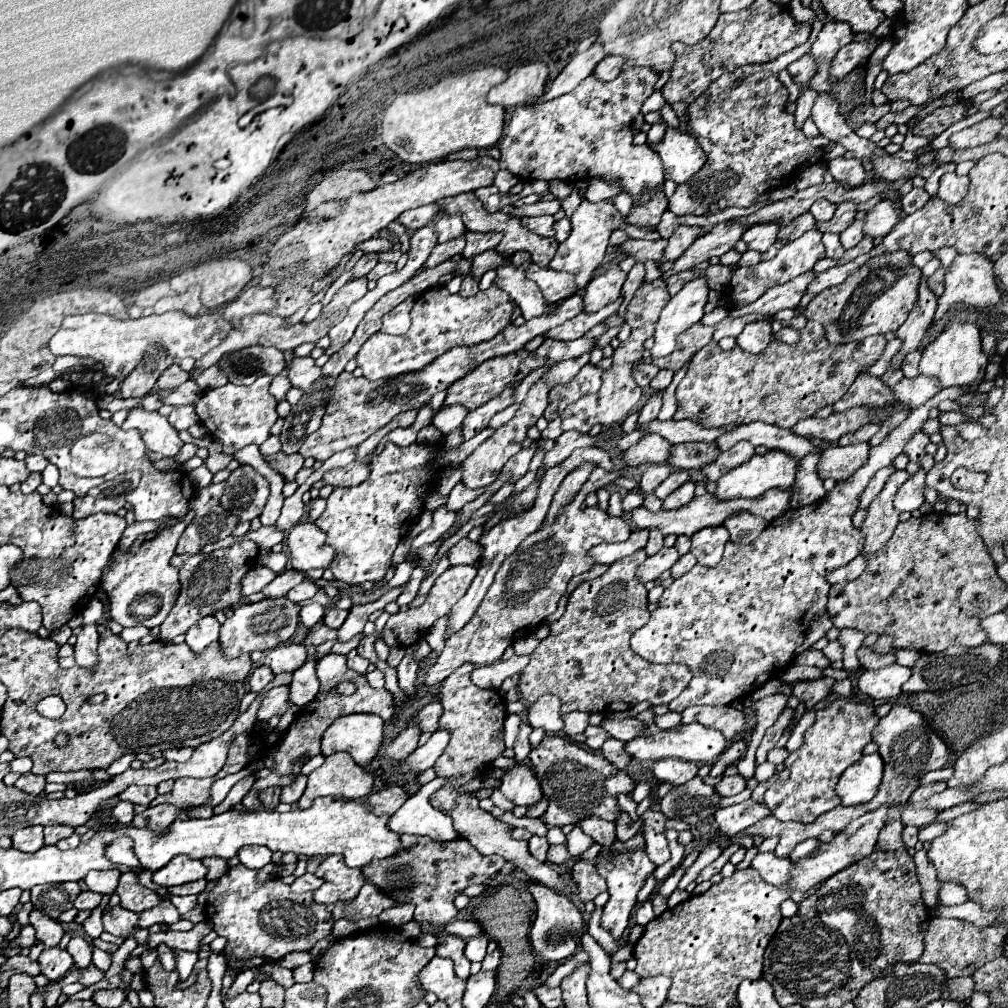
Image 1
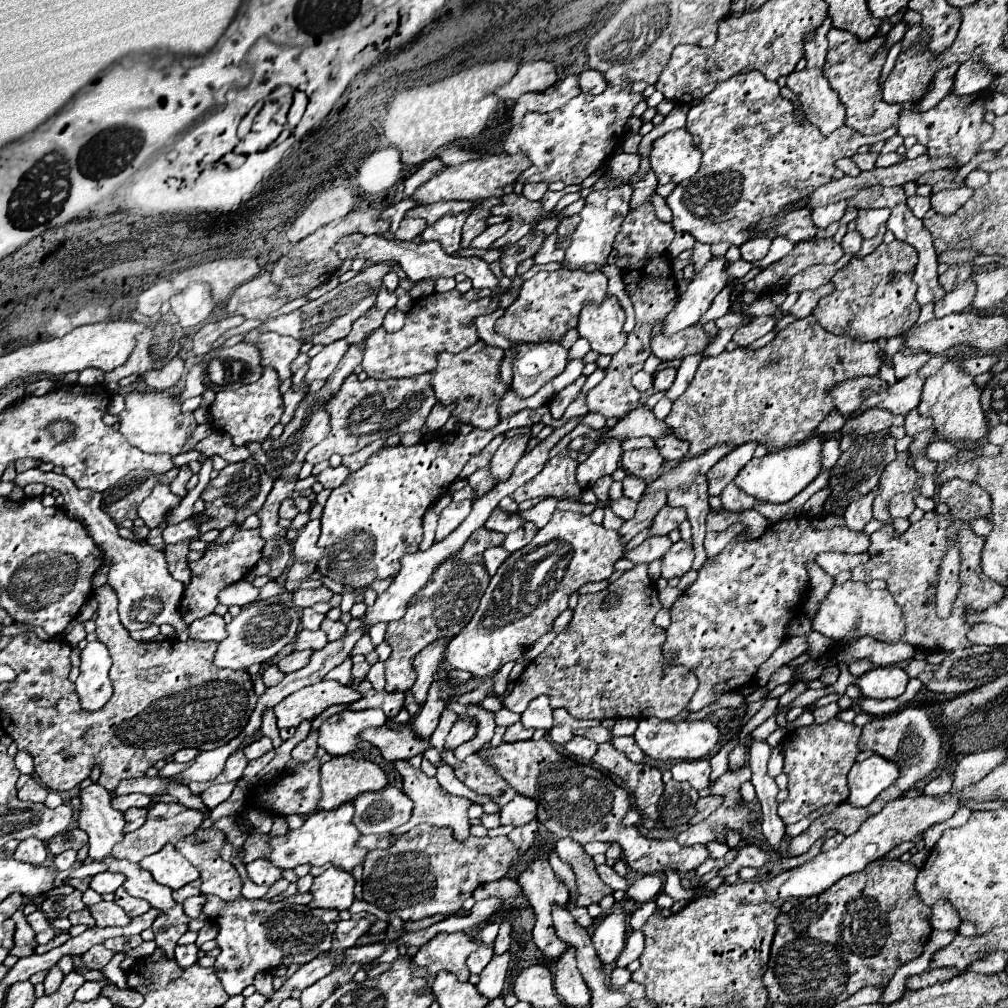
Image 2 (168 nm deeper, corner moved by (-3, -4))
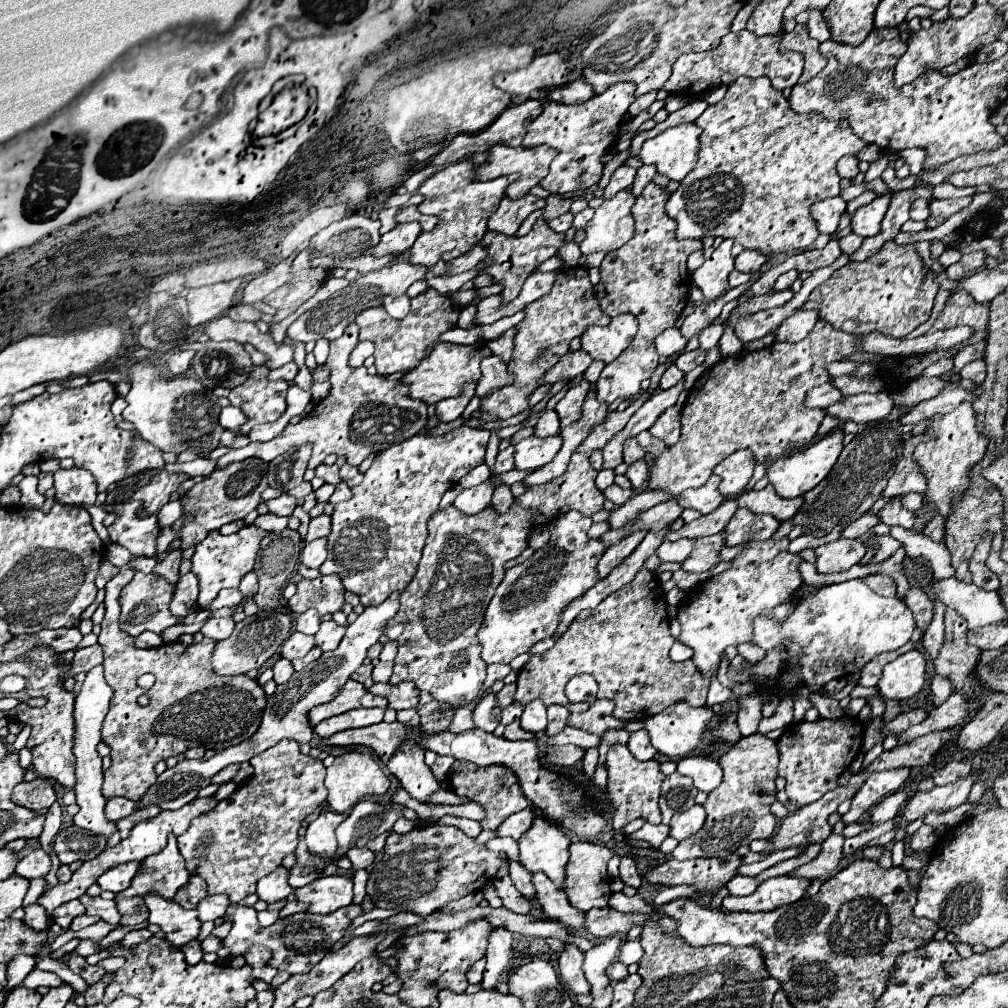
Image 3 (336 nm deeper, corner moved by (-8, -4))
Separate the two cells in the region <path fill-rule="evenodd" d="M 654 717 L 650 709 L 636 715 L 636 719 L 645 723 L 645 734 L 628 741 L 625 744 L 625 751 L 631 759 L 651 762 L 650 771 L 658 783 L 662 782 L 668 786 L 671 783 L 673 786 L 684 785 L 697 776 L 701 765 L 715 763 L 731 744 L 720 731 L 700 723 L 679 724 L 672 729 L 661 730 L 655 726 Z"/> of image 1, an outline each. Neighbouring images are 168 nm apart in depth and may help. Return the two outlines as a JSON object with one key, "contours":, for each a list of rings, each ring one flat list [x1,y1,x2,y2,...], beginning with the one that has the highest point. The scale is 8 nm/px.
{"contours":[[[650,709,636,715,636,719,645,723,646,730,645,734,635,737,625,744,626,754,631,759,636,759,640,762,653,762,664,758,674,758,701,765,706,763,713,764,731,744,720,731,700,725,700,723,679,724,676,727,672,727,672,729,661,730,655,726,654,717,655,715]],[[664,758,651,762,650,771,657,779,658,783,673,786,684,785,697,776,701,764,696,764,683,759]]]}

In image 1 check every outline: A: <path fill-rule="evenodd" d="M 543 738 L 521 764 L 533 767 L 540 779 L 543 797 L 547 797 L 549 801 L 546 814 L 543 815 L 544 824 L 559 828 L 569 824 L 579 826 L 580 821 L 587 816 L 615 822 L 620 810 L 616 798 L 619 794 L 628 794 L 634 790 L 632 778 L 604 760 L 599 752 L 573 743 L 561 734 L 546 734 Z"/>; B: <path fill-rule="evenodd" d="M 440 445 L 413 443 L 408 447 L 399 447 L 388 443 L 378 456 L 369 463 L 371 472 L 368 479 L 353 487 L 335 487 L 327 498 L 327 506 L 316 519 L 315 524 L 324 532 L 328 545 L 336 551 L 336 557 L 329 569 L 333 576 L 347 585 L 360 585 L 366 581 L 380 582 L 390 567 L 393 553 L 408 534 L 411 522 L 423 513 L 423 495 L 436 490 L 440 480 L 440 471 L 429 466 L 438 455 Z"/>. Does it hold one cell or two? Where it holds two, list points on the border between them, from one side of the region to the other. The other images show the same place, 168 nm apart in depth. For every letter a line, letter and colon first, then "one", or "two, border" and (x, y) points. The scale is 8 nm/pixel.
A: one
B: one

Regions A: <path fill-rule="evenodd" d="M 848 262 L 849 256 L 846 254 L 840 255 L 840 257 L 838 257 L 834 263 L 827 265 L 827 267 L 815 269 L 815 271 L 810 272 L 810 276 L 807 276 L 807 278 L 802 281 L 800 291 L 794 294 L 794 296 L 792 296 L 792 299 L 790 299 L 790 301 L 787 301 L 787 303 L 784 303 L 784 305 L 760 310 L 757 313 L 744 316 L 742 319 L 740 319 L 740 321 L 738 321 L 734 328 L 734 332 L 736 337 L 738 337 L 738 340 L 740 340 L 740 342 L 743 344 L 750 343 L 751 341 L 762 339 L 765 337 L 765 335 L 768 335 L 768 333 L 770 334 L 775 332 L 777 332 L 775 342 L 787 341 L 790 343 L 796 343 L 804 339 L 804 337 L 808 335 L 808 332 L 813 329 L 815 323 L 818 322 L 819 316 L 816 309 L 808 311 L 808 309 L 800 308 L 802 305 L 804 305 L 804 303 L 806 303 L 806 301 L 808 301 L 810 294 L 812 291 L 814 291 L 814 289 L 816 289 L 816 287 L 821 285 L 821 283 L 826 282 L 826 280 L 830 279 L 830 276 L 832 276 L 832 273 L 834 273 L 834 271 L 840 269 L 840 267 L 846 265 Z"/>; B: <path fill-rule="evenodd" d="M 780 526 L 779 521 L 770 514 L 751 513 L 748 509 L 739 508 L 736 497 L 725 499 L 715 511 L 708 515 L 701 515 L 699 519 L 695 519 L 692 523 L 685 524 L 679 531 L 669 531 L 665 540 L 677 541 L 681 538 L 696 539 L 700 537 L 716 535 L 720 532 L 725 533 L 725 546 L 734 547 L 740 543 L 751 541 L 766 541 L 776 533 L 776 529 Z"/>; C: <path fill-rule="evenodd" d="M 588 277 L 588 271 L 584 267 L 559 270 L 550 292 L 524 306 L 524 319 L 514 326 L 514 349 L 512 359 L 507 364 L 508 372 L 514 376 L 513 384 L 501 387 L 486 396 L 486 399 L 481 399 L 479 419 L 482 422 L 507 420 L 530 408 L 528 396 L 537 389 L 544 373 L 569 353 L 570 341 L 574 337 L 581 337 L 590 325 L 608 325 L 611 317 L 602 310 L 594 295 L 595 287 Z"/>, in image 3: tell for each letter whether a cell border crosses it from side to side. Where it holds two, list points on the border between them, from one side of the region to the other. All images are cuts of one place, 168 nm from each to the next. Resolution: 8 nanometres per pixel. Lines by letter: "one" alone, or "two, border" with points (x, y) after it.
A: two, border (800, 309), (790, 314), (779, 325), (776, 329), (777, 331)
B: two, border (738, 507), (725, 525), (724, 531)
C: one

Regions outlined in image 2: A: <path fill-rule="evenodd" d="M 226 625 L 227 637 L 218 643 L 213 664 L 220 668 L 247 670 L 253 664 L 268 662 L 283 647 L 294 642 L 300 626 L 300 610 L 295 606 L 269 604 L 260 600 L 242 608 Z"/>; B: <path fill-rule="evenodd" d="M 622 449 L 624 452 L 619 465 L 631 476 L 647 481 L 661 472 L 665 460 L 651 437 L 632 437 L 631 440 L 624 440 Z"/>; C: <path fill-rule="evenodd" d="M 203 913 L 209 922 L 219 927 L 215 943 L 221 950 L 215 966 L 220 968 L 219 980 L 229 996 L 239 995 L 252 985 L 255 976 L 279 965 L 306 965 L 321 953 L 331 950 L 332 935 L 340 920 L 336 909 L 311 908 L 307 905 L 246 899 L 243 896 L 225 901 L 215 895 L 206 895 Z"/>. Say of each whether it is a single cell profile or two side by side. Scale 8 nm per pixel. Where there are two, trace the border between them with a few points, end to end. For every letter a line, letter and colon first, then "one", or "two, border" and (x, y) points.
A: one
B: two, border (655, 447), (634, 448), (624, 451)
C: one

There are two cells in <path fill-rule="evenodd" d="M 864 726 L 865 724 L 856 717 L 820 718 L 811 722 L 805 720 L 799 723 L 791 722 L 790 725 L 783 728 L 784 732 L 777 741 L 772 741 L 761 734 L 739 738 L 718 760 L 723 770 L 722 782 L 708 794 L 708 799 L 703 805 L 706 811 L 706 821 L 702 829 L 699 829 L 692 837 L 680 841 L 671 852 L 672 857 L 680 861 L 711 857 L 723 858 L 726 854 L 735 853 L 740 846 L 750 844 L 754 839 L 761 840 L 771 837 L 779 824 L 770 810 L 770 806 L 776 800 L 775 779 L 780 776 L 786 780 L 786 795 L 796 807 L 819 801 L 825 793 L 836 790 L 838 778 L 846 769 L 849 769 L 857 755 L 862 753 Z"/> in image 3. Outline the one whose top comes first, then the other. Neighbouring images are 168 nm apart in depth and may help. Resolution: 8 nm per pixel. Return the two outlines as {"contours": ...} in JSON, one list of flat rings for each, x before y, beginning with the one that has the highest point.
{"contours":[[[856,717,791,722,777,740,778,775,786,780,785,791,791,803,803,807,819,801,825,793,836,790,838,778,861,754,865,724]],[[765,735,741,737,735,744,730,745,725,755,718,760,723,770,722,782,708,794,708,799,703,805,706,811,706,821,702,829,699,829,692,837,680,841,671,852,672,857,680,861,711,857,723,858,726,854,735,853,740,846,750,844,754,839,771,837,779,824,770,810,770,806,776,800,775,779,779,776,777,769,779,761,777,741,772,741]]]}

